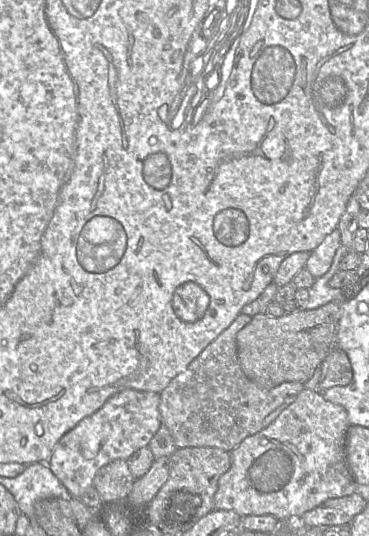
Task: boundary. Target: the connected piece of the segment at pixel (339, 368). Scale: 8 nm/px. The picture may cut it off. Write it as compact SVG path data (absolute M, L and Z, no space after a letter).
M334 347L320 365L321 377L319 393L335 386L346 386L353 378L352 367L347 354L339 347Z

